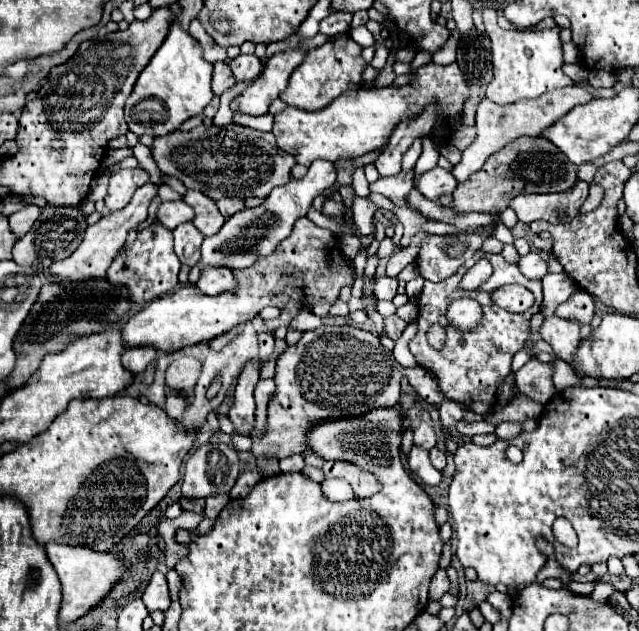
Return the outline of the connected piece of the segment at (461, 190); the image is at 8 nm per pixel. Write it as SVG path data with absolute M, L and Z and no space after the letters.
M516 138L506 144L498 154L492 154L482 170L472 174L466 182L454 190L454 202L450 204L456 212L502 212L508 202L522 192L564 192L578 182L578 166L572 164L562 150L558 150L546 138Z

